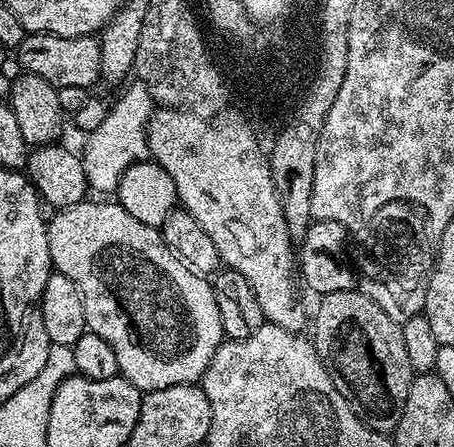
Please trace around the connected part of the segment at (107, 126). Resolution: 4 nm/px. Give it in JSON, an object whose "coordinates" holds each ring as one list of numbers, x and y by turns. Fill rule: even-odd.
{"coordinates":[[131,79,122,89,122,94,111,103,105,120,85,139,86,146,82,149,83,170,86,172,87,182,91,191,115,193,126,170,136,162,143,162,149,157,148,152,148,124,156,103,144,85]]}

